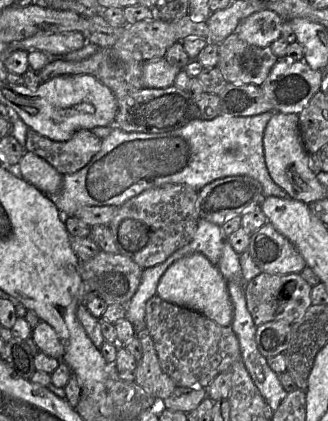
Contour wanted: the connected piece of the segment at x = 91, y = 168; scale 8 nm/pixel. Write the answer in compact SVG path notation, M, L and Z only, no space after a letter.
M274 111L255 116L221 113L211 120L194 118L186 125L164 133L125 132L111 125L91 131L100 139L100 151L81 170L63 175L61 189L47 195L65 217L74 217L85 206L119 207L145 190L167 184L182 184L199 191L220 178L247 175L262 186L264 197L287 198L271 178L264 158L263 134Z

